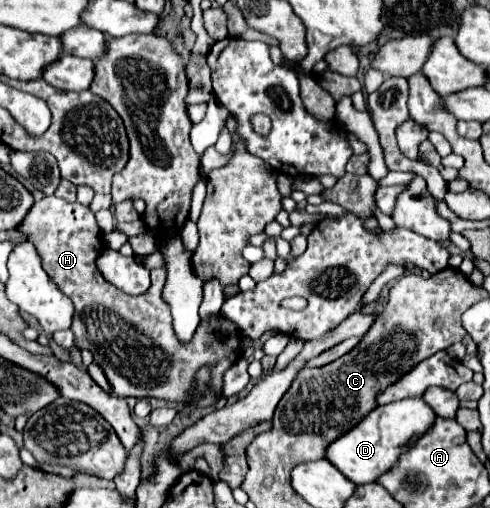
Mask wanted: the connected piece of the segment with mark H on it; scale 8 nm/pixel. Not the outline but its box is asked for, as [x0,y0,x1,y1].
[18,197,242,403]

